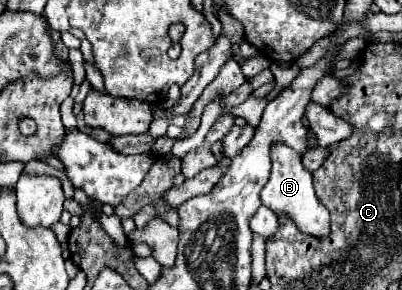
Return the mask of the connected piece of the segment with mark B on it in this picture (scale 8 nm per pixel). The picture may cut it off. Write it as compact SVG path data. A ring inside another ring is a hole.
M275 144L271 148L271 176L269 182L263 188L263 204L271 208L277 214L287 216L293 220L293 224L299 228L299 232L309 234L313 238L329 238L331 236L331 226L329 226L329 212L323 208L323 204L317 200L311 184L311 172L307 172L301 164L301 154L295 152L293 148L285 144Z

